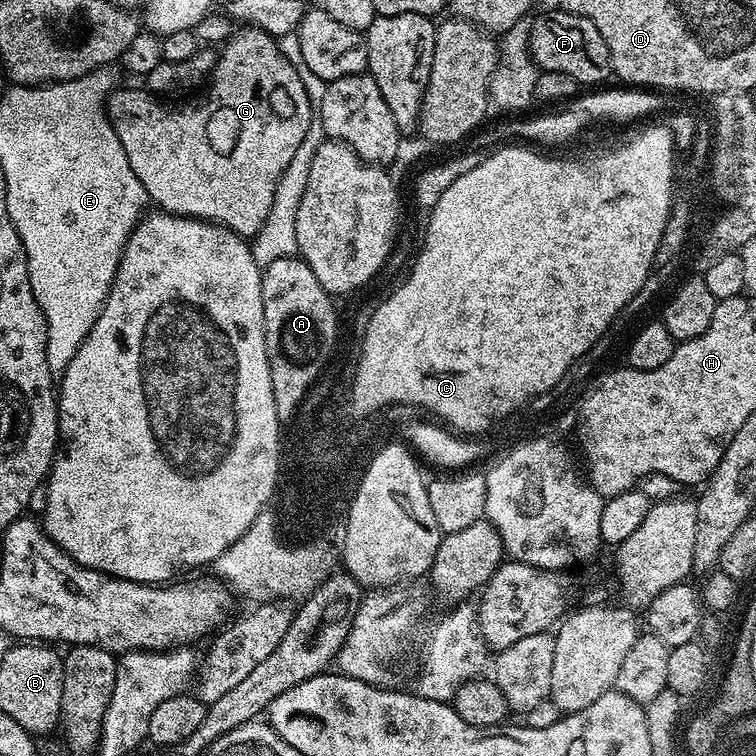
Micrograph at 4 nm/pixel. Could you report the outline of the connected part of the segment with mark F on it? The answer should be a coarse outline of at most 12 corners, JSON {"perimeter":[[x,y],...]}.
{"perimeter":[[573,12],[533,19],[541,72],[580,86],[613,75],[598,26]]}

